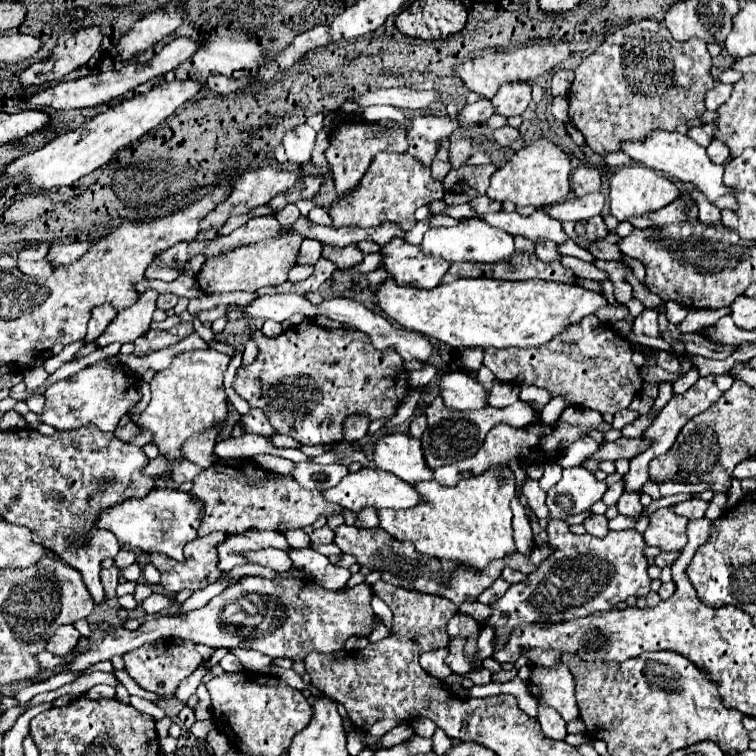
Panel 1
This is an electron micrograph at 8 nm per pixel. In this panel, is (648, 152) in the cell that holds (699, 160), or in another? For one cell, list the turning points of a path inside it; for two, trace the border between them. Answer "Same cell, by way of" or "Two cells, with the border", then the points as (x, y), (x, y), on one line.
Same cell, by way of (674, 152)

